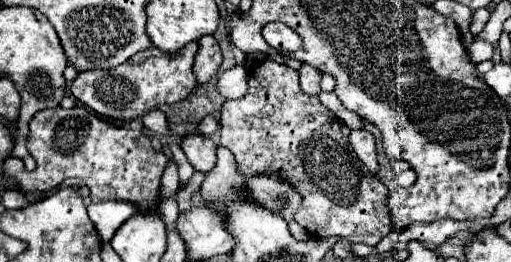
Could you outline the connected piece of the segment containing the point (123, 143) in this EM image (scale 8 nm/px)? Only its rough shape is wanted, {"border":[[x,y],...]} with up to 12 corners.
{"border":[[86,106],[30,120],[36,170],[48,192],[80,178],[92,202],[158,210],[166,156],[148,136]]}

